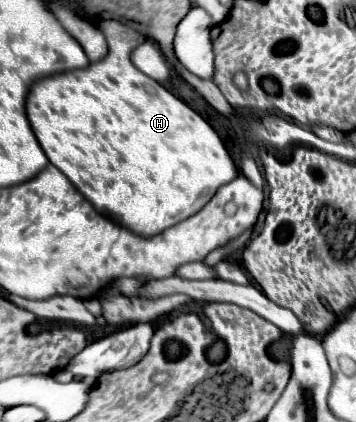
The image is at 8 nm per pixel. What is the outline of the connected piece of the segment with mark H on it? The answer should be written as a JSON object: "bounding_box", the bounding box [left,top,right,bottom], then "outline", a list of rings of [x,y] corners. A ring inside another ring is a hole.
{"bounding_box":[26,37,238,237],"outline":[[[114,37],[110,53],[102,61],[34,83],[26,111],[50,163],[72,181],[94,209],[108,219],[122,219],[122,225],[140,237],[152,237],[200,211],[218,187],[232,181],[238,171],[212,125],[158,81],[136,69],[130,53],[132,41]]]}

